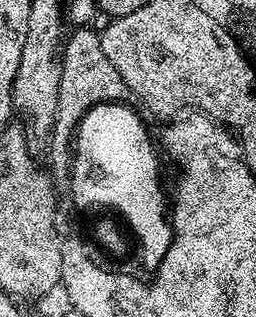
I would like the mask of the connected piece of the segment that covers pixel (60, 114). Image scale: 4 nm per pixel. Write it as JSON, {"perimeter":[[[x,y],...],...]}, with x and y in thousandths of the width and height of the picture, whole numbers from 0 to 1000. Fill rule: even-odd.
{"perimeter":[[[301,85],[281,95],[289,104],[266,107],[262,126],[246,142],[246,164],[234,170],[238,246],[230,249],[230,287],[223,290],[223,334],[215,338],[215,375],[207,404],[188,423],[191,435],[191,521],[184,543],[207,565],[211,587],[246,590],[273,580],[273,511],[277,473],[289,467],[289,429],[301,416],[301,397],[324,375],[332,353],[348,341],[371,338],[375,328],[480,328],[531,334],[539,328],[535,303],[480,262],[480,237],[449,224],[449,208],[434,202],[434,186],[402,164],[402,136],[395,132],[391,101],[363,85]]]}

